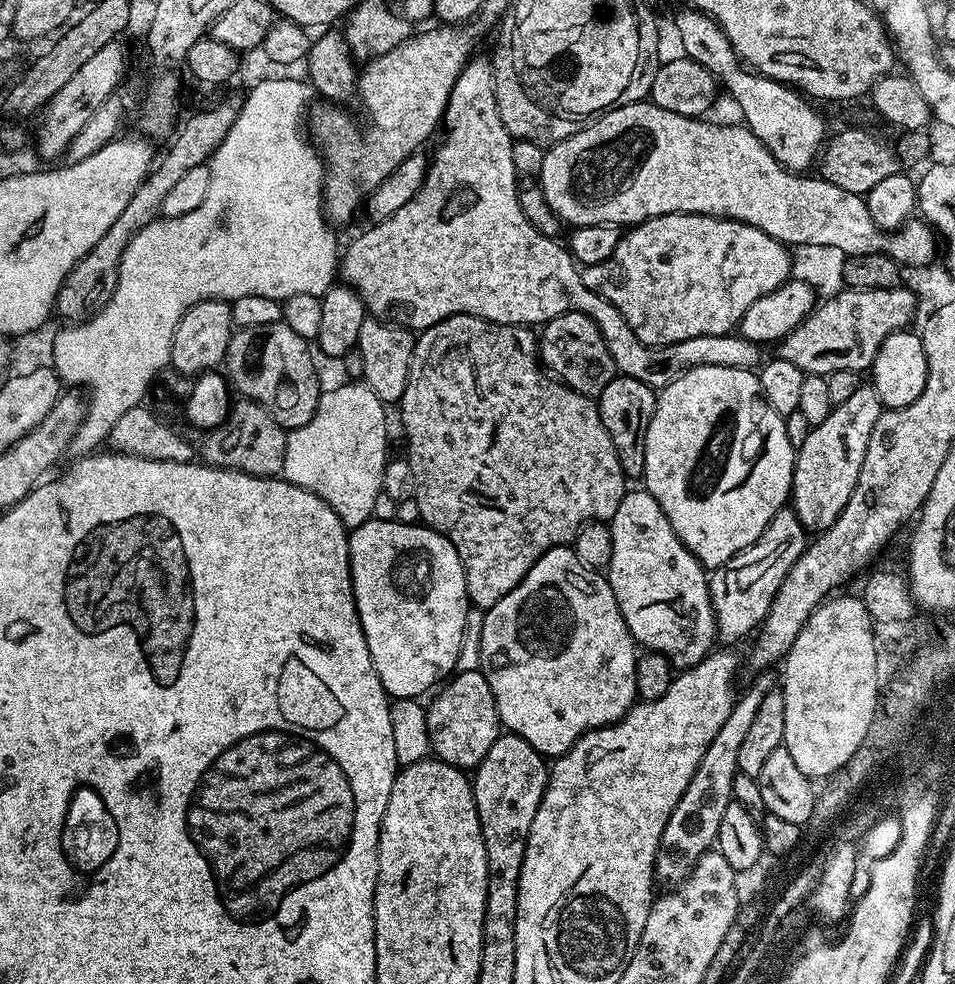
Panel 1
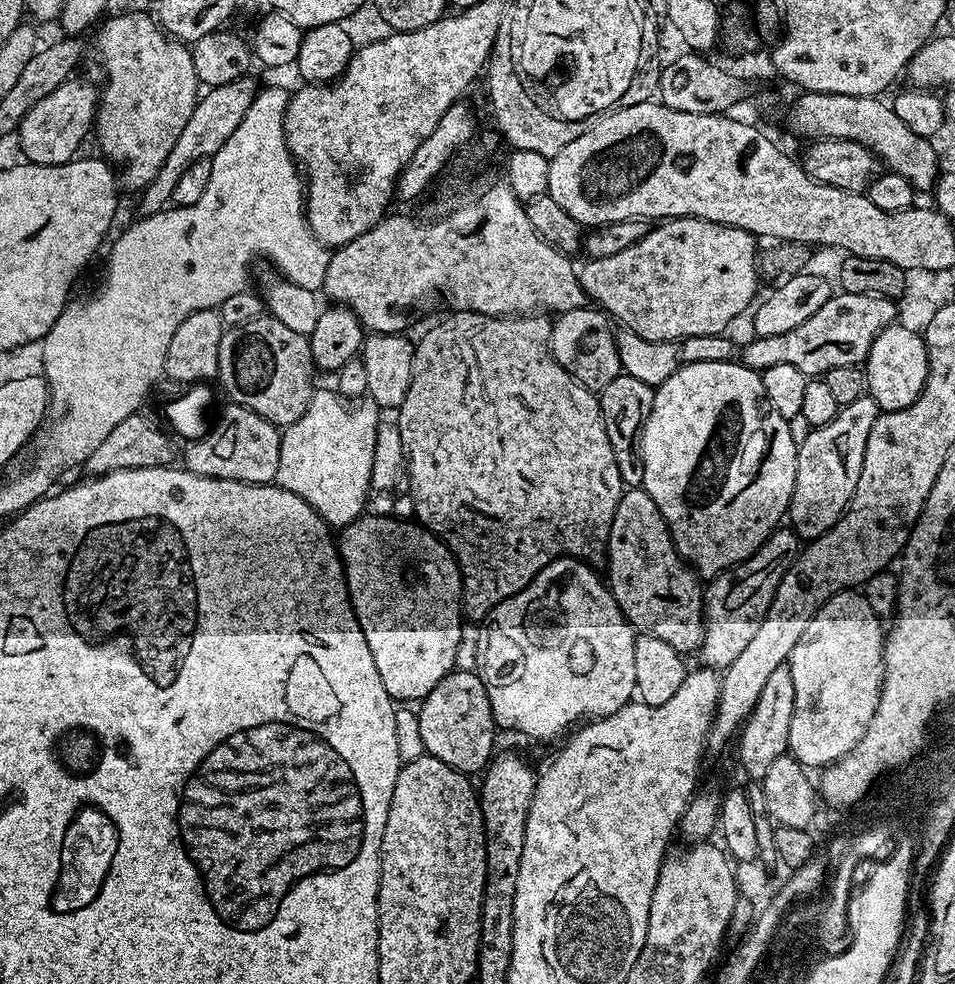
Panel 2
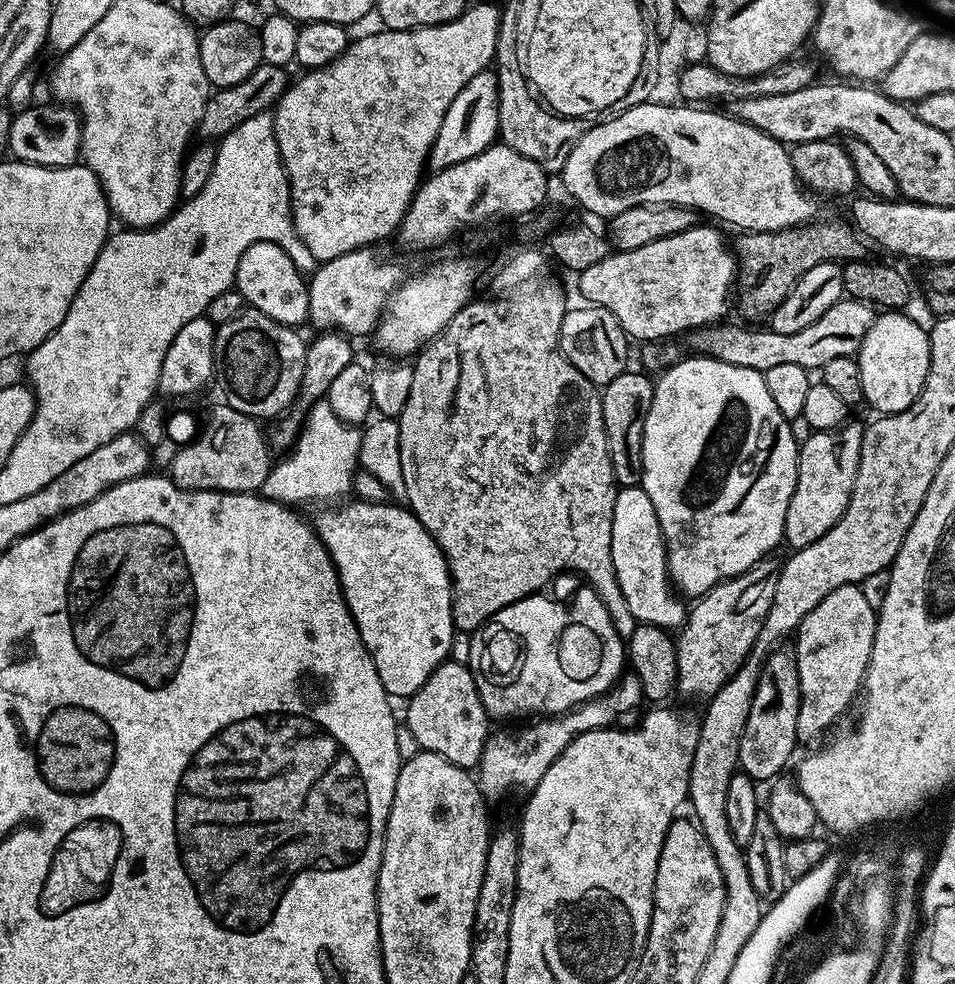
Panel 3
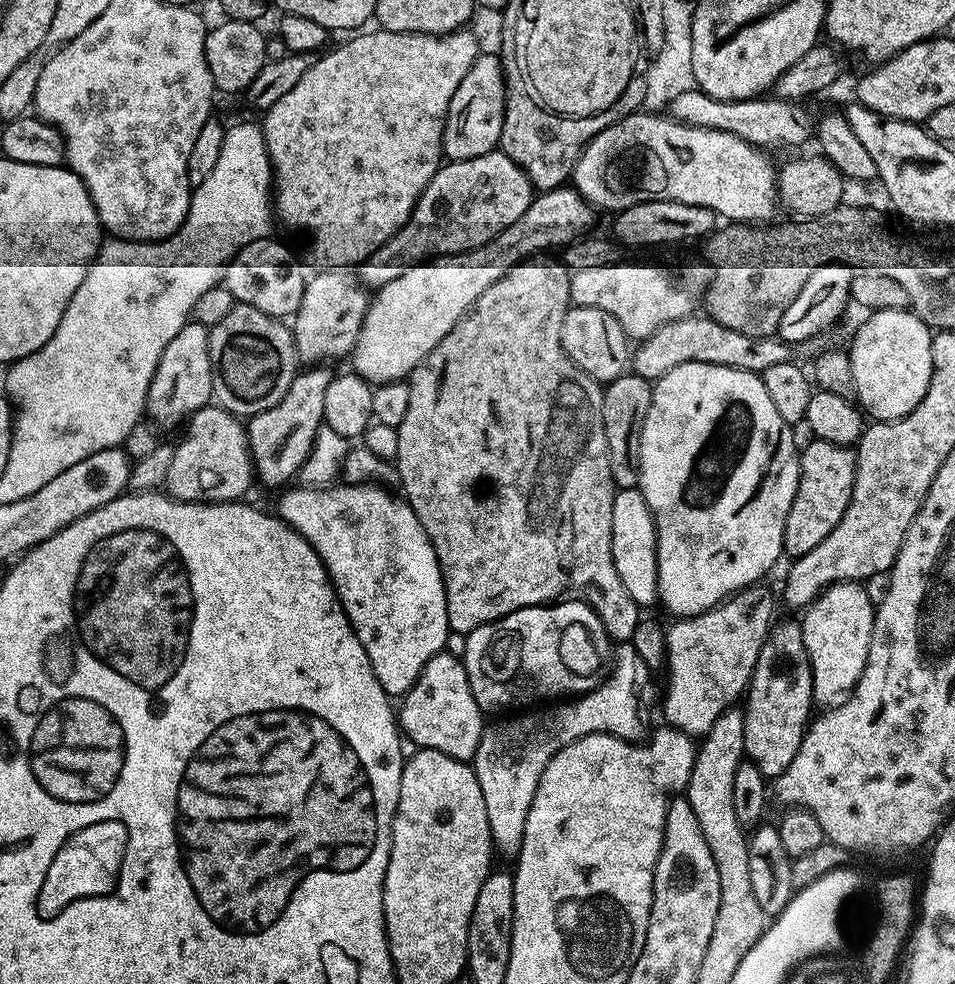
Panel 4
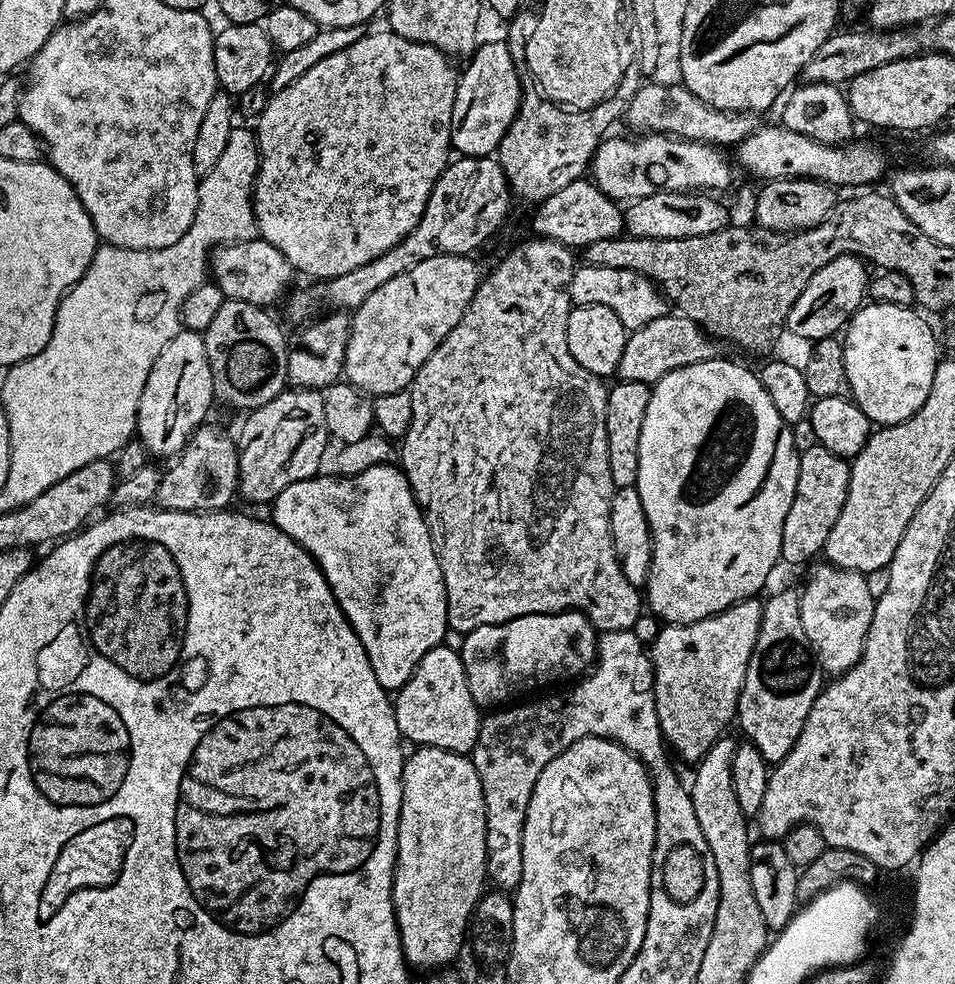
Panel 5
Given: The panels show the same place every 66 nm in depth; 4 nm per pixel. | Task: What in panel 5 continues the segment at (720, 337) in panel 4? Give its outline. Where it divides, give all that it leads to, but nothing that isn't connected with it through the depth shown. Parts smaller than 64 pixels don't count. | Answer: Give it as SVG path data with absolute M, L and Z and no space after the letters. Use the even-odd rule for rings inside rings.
M665 314L662 318L654 318L654 322L646 322L646 326L635 329L629 335L622 350L622 362L618 362L616 376L620 380L642 382L651 386L670 374L670 370L694 366L703 360L717 359L721 355L720 348L721 345L690 318L679 314Z

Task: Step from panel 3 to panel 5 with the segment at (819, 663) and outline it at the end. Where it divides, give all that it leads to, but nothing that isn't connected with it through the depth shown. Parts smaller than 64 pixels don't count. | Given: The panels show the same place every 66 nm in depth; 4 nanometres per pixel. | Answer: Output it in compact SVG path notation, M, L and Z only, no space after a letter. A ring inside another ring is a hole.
M827 562L821 565L800 592L802 630L806 630L806 638L812 644L821 669L828 674L843 674L854 667L864 652L864 640L868 637L876 600L865 573L833 568Z

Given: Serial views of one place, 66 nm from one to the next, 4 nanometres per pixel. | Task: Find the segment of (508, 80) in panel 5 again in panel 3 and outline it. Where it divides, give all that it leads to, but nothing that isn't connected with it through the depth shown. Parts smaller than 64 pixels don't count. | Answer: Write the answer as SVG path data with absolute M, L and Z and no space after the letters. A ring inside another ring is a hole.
M495 71L474 74L474 78L458 90L458 98L450 102L450 110L446 110L446 118L442 118L442 126L438 126L438 138L434 138L434 146L428 154L427 167L432 172L441 172L450 166L458 166L458 162L466 162L466 158L474 158L474 154L482 154L482 150L497 143L500 131L499 101Z

